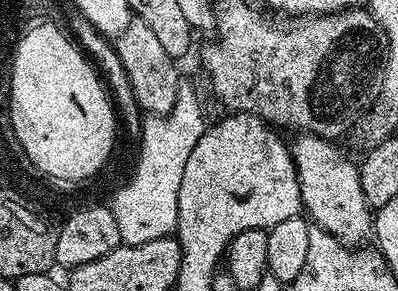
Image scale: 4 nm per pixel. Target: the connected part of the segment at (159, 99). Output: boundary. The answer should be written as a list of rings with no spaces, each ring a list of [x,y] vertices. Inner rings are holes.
[[[133,19],[126,31],[122,31],[120,36],[115,38],[114,48],[122,67],[126,67],[126,79],[130,79],[134,99],[141,110],[148,115],[163,115],[171,111],[178,99],[182,78],[176,70],[177,62],[170,55],[166,55],[162,43],[158,43],[148,24]]]

